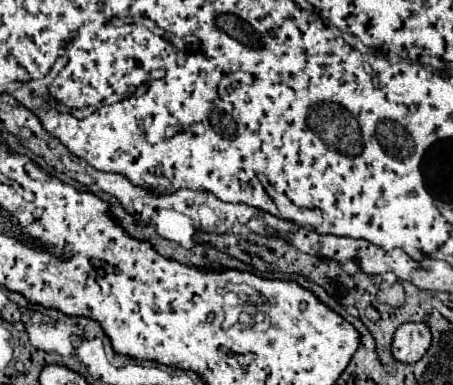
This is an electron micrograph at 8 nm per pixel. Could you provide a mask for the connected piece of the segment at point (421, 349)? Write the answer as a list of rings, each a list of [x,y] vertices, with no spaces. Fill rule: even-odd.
[[[404,323],[396,329],[392,341],[392,357],[400,363],[416,363],[428,351],[432,341],[430,329],[424,323]]]

